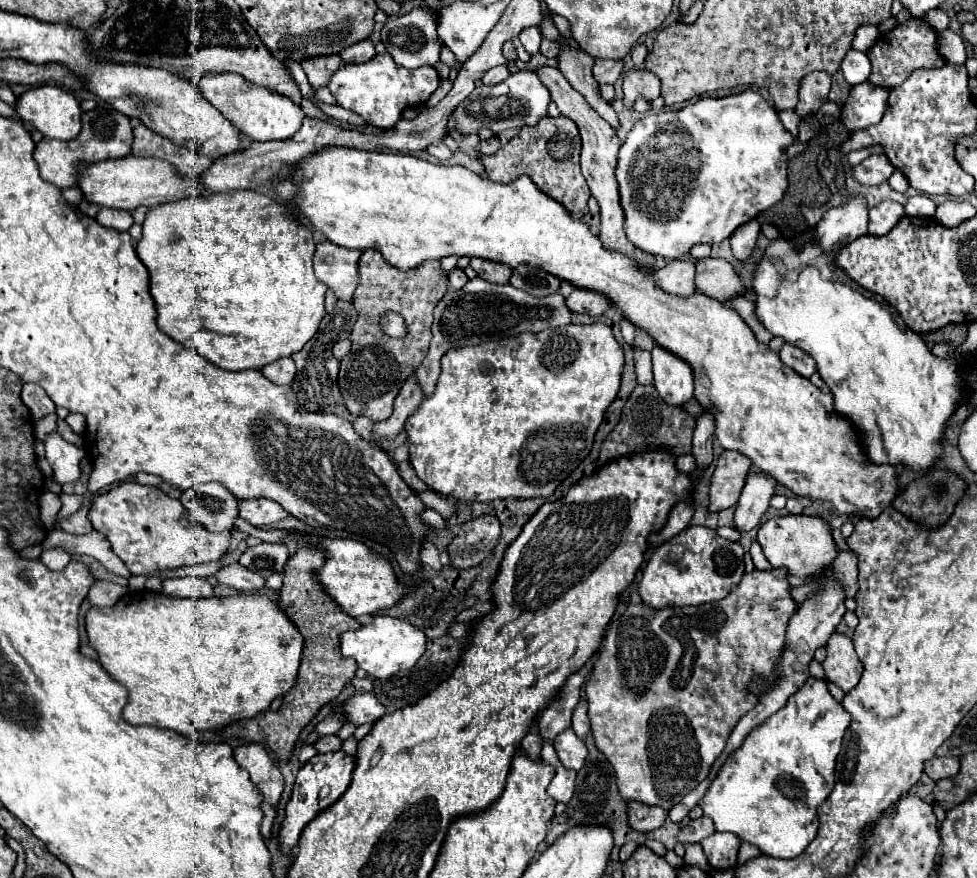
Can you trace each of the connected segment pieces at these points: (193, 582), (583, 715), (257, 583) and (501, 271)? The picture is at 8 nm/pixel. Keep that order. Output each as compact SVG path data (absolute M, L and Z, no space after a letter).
M181 577L181 579L165 579L163 593L169 597L201 599L201 597L211 597L213 587L201 577Z
M581 699L573 711L573 731L579 739L585 739L589 729L591 729L591 725L589 725L589 717L587 717L587 703Z
M239 563L223 567L215 577L217 577L217 581L221 581L233 589L239 589L239 591L259 591L265 587L265 579L261 575L255 575L253 571L243 569Z
M471 259L471 267L477 271L479 277L491 281L491 283L509 283L511 267L503 263L491 263L487 259Z

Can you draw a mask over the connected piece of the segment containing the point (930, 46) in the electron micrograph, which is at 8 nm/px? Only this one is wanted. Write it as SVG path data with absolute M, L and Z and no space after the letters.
M915 17L903 25L897 25L893 31L881 35L877 43L867 51L867 57L873 65L869 81L889 89L899 87L899 83L903 83L907 75L911 75L911 71L915 69L935 69L945 65L943 57L937 53L937 33L927 25L927 21Z

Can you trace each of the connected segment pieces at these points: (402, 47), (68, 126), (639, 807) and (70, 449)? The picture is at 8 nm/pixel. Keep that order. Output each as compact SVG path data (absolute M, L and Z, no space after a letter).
M421 5L421 7L413 7L407 15L403 17L391 17L381 31L381 39L385 43L387 53L403 67L407 69L419 69L423 65L435 65L439 61L441 49L443 49L443 41L437 35L437 9Z
M43 85L43 87L37 87L37 89L31 89L31 91L23 93L17 101L17 113L23 121L33 123L33 127L37 131L41 131L45 137L51 137L51 139L71 141L81 131L79 101L75 99L73 93L69 93L61 87L55 87L55 85Z
M629 803L629 825L637 831L649 833L653 829L659 829L663 821L667 819L667 809L657 805L645 805L645 803Z
M51 431L45 437L45 451L47 451L47 461L51 463L55 477L55 483L71 483L79 479L79 463L87 455L81 447L65 441L59 431Z

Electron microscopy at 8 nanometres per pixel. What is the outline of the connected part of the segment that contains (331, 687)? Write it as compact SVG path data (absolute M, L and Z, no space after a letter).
M301 545L285 563L283 569L283 587L279 593L279 603L287 617L299 627L305 643L303 643L303 657L301 657L301 667L299 667L299 677L297 685L283 697L283 705L279 711L265 711L257 715L255 719L235 723L231 727L225 727L221 733L225 737L239 735L245 741L255 741L263 743L269 747L279 761L287 761L289 753L293 751L293 745L301 733L301 729L317 715L317 711L333 701L345 687L349 679L356 676L357 662L351 657L343 657L339 651L339 637L343 631L349 629L359 629L361 623L353 617L349 617L321 587L321 581L317 577L319 567L323 567L327 559L327 553L317 547L307 547Z

